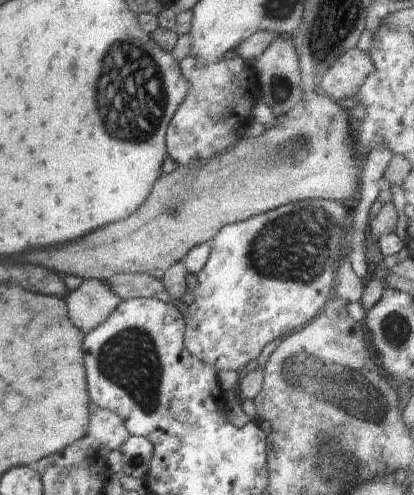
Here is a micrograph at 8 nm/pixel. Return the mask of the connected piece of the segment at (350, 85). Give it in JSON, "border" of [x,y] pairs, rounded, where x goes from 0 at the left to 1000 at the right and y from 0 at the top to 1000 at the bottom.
{"border":[[[855,95],[819,113],[797,133],[797,141],[773,166],[775,184],[807,202],[845,198],[865,190],[879,162],[899,145],[903,129],[891,109]]]}

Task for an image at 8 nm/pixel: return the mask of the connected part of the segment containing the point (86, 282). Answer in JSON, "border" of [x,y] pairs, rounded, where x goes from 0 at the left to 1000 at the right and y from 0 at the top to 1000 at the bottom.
{"border":[[[203,564],[198,574],[157,600],[162,634],[174,659],[213,675],[237,663],[295,610],[290,598],[266,590],[266,578],[237,564]]]}

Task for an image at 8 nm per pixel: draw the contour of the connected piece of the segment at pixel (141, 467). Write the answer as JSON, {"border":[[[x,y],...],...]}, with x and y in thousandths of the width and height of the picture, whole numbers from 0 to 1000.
{"border":[[[314,879],[287,911],[297,929],[295,960],[348,968],[370,925],[367,893],[357,885]]]}

